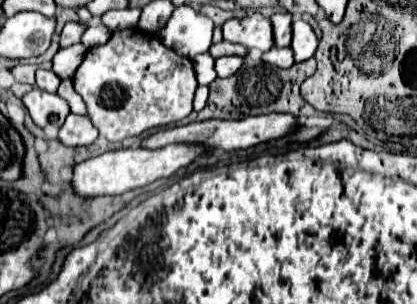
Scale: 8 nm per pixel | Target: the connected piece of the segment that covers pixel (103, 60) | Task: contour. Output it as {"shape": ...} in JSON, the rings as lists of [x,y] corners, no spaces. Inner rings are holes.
{"shape":[[[121,29],[113,31],[107,43],[87,51],[73,85],[87,105],[87,117],[95,123],[99,135],[109,141],[123,141],[147,129],[185,119],[193,111],[193,95],[199,83],[193,63],[165,47],[161,39],[139,29]]]}

